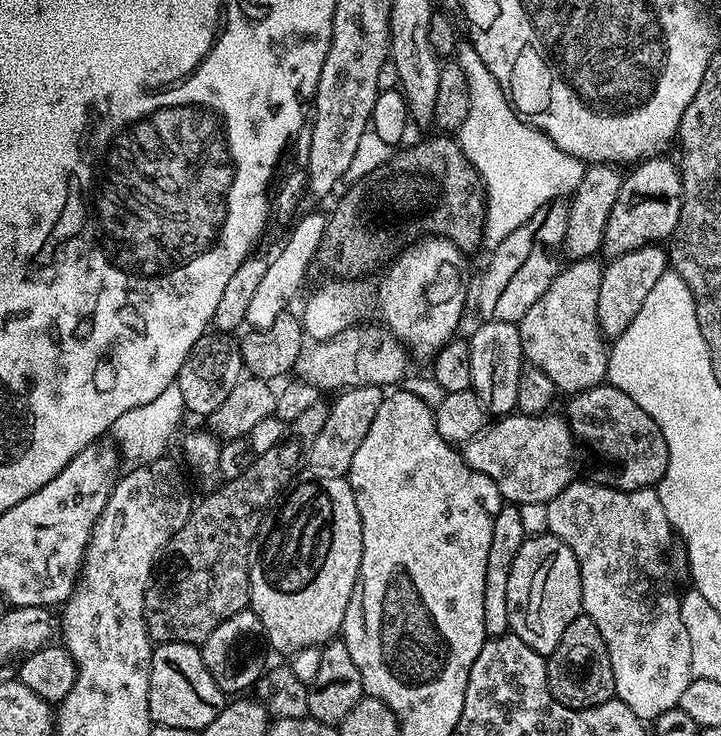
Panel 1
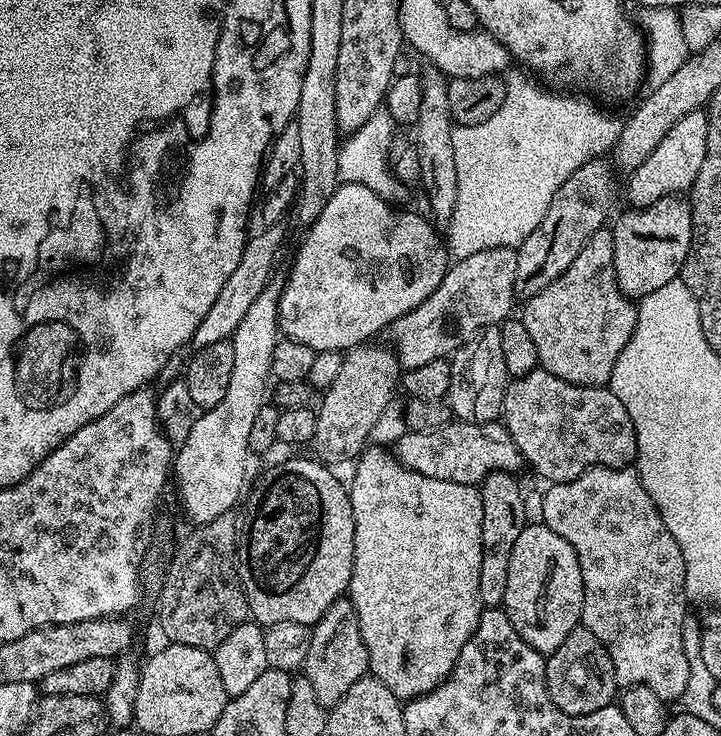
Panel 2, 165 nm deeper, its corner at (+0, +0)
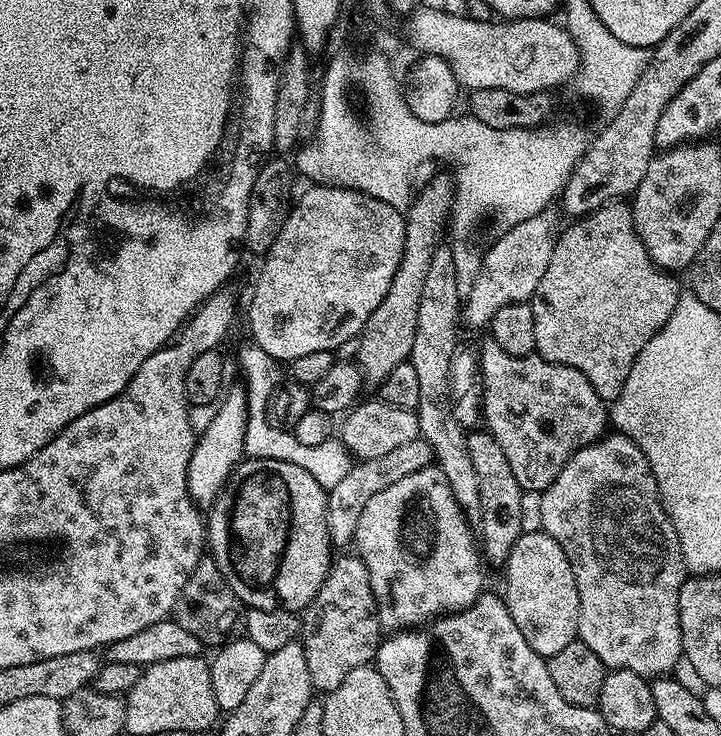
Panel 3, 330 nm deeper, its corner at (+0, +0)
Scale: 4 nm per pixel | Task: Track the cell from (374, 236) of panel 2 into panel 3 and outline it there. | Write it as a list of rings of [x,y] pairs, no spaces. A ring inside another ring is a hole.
[[[308,186],[288,212],[286,222],[263,257],[260,277],[248,304],[251,339],[266,354],[281,362],[291,362],[305,354],[335,353],[347,340],[357,339],[378,302],[386,298],[390,282],[404,257],[406,216],[378,198],[354,188]]]

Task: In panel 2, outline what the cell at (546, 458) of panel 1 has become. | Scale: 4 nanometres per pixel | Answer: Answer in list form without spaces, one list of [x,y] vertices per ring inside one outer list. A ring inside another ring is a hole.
[[[449,422],[443,424],[440,428],[434,430],[426,430],[425,432],[407,432],[402,438],[398,438],[394,445],[394,455],[397,460],[400,461],[402,466],[406,466],[410,470],[414,470],[418,474],[423,476],[429,476],[430,478],[438,478],[442,482],[462,482],[463,484],[471,484],[473,486],[479,486],[483,484],[484,480],[488,476],[489,472],[510,472],[513,474],[519,473],[519,469],[525,467],[524,459],[521,456],[521,452],[514,446],[514,438],[510,438],[510,434],[504,429],[503,423],[493,422],[491,424],[466,424],[463,422]]]

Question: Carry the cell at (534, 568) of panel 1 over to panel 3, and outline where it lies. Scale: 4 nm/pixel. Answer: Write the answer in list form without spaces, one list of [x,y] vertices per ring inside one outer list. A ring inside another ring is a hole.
[[[543,530],[521,532],[514,550],[510,550],[508,563],[503,565],[504,604],[514,618],[514,626],[522,630],[522,638],[542,657],[558,654],[578,636],[578,582],[574,582],[574,570],[558,542]]]

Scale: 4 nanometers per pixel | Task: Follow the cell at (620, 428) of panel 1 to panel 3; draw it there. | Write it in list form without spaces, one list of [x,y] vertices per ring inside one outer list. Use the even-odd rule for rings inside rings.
[[[484,338],[478,347],[480,357],[480,377],[484,387],[484,403],[482,420],[486,431],[492,435],[494,442],[502,446],[502,454],[506,454],[506,462],[510,462],[510,470],[514,470],[514,478],[518,478],[518,486],[525,492],[544,493],[554,478],[566,466],[566,462],[578,450],[595,444],[603,438],[610,428],[610,408],[603,398],[590,386],[586,374],[582,370],[574,370],[574,366],[555,364],[543,360],[540,355],[515,356],[506,354],[498,342]]]

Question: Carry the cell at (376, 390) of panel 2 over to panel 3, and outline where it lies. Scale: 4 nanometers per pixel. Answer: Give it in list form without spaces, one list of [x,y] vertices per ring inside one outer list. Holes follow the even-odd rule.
[[[451,175],[436,176],[424,189],[415,193],[412,203],[406,211],[406,242],[404,243],[404,257],[394,274],[394,282],[390,282],[390,290],[386,290],[386,298],[378,302],[378,310],[370,314],[366,326],[358,337],[360,349],[355,363],[360,366],[360,373],[369,385],[379,386],[394,370],[394,366],[405,363],[414,346],[414,330],[418,326],[418,302],[422,299],[422,286],[426,283],[426,269],[430,267],[430,258],[434,258],[434,250],[445,239],[444,227],[450,224],[452,206],[454,203],[454,180]]]

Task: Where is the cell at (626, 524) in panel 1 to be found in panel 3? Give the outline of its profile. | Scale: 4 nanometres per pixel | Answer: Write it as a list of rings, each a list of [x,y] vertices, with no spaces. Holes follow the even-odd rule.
[[[617,431],[604,435],[595,444],[578,450],[569,458],[566,466],[562,466],[558,478],[554,478],[551,486],[542,493],[541,512],[543,531],[548,532],[550,538],[554,538],[554,542],[558,542],[558,546],[562,546],[566,558],[574,570],[574,582],[578,582],[578,602],[580,603],[580,613],[578,614],[579,640],[586,646],[590,646],[590,650],[594,650],[594,654],[598,654],[598,658],[602,658],[605,669],[621,668],[622,670],[630,670],[634,674],[645,678],[659,678],[669,675],[684,651],[682,630],[678,618],[678,598],[686,579],[686,569],[682,558],[682,546],[678,542],[678,534],[662,506],[660,495],[656,492],[654,474],[650,470],[650,462],[646,462],[646,454],[642,454],[642,450],[629,436],[624,436]]]

